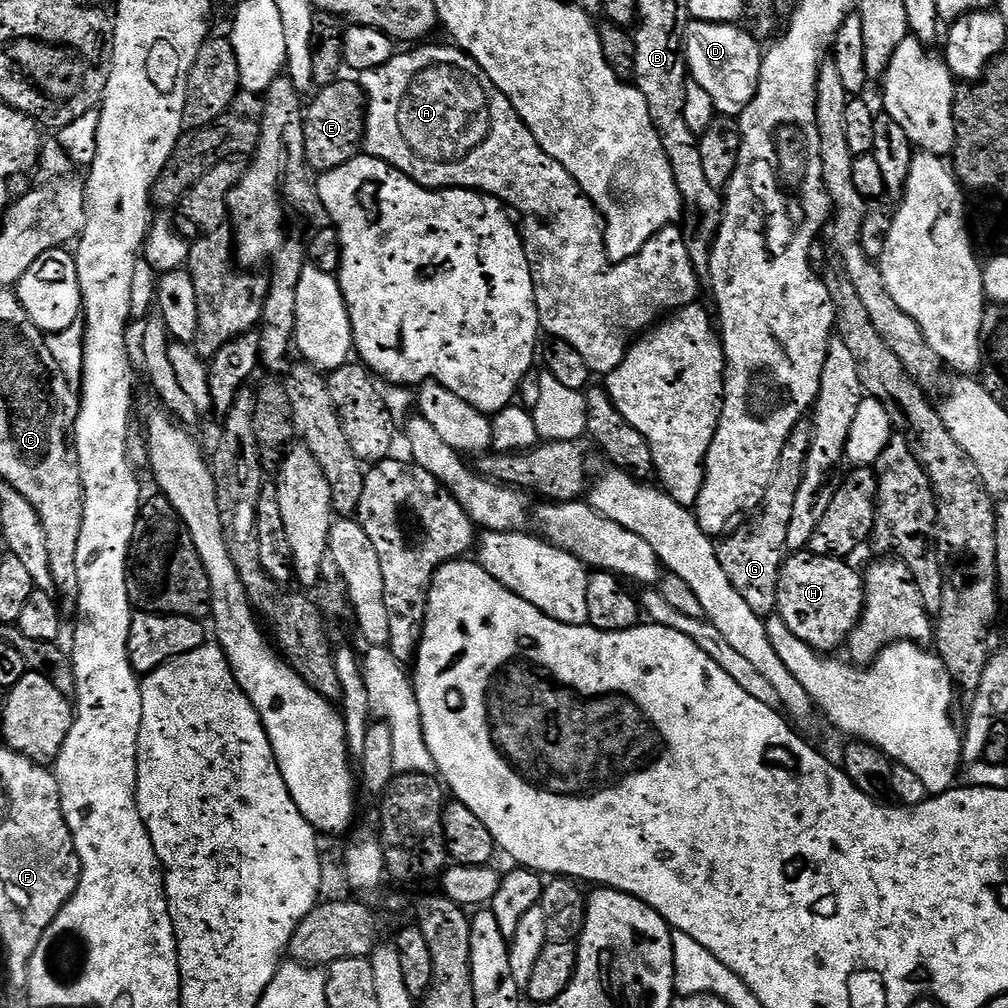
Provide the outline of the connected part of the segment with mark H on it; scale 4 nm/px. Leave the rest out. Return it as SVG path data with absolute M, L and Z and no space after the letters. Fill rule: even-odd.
M805 550L791 553L780 565L775 615L780 616L782 622L786 622L788 629L797 638L821 654L835 653L832 652L835 648L843 649L848 637L856 629L860 615L864 613L864 577L848 564L851 563L847 559L835 560L832 556L814 556Z

